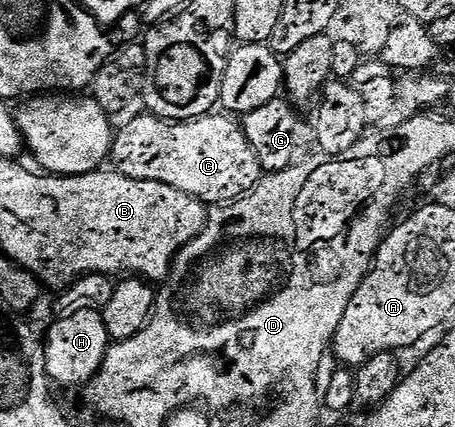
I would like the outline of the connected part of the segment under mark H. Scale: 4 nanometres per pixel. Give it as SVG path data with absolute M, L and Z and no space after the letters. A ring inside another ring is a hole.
M80 307L66 314L60 321L51 325L51 330L45 333L47 374L56 386L79 385L86 386L94 379L109 348L109 334L104 314L95 307Z

